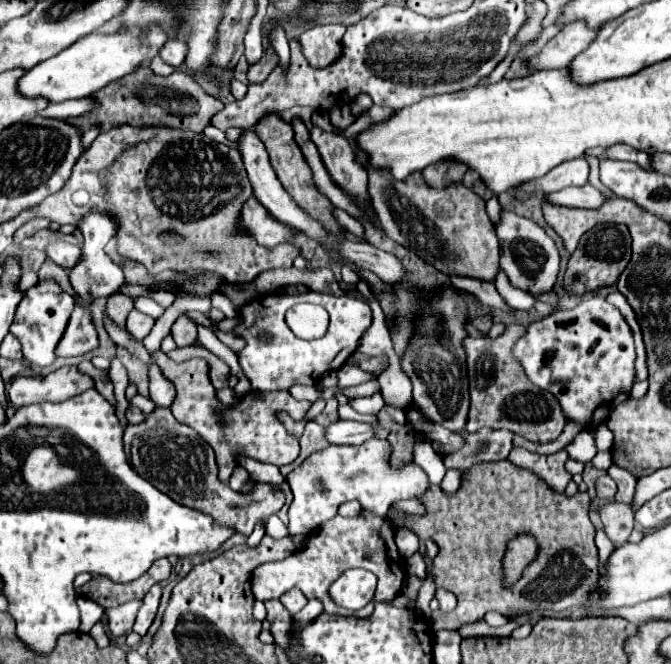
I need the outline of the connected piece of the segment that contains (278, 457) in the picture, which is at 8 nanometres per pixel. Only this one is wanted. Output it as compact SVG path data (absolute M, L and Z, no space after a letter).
M162 351L156 353L156 361L160 363L162 371L174 381L178 395L170 409L174 409L174 417L180 423L192 427L216 453L218 463L218 477L220 481L228 481L234 467L238 465L238 457L252 457L262 463L272 465L288 465L292 463L298 453L300 445L294 437L290 437L284 425L276 419L278 411L286 411L294 421L300 421L306 411L310 409L310 401L296 401L288 391L248 391L246 395L238 397L238 403L224 405L216 389L208 377L208 361L206 359L190 359L184 363L174 363Z

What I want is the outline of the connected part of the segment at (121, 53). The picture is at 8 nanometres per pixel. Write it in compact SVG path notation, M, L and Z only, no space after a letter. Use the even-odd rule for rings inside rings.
M152 25L152 31L148 31L146 37L132 35L126 29L120 29L116 33L92 33L86 35L84 39L78 39L58 55L38 63L32 67L28 73L24 73L18 79L18 91L26 97L44 97L50 103L62 103L68 99L84 99L90 97L98 87L104 87L112 79L120 79L120 75L128 75L136 71L138 65L144 65L150 61L158 49L164 45L166 33L158 27ZM140 43L148 45L148 53L140 53Z

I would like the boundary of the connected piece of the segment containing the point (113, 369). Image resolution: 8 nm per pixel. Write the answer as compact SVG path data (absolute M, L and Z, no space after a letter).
M117 357L113 358L110 362L109 377L114 385L116 415L120 421L121 427L125 429L128 424L125 411L129 406L129 403L125 398L125 390L129 383L129 379L127 370L117 359Z

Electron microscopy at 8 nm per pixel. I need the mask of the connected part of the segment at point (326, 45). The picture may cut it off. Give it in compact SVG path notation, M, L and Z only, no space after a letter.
M314 25L300 35L302 51L312 67L326 67L334 63L340 55L340 39L344 35L344 25Z

